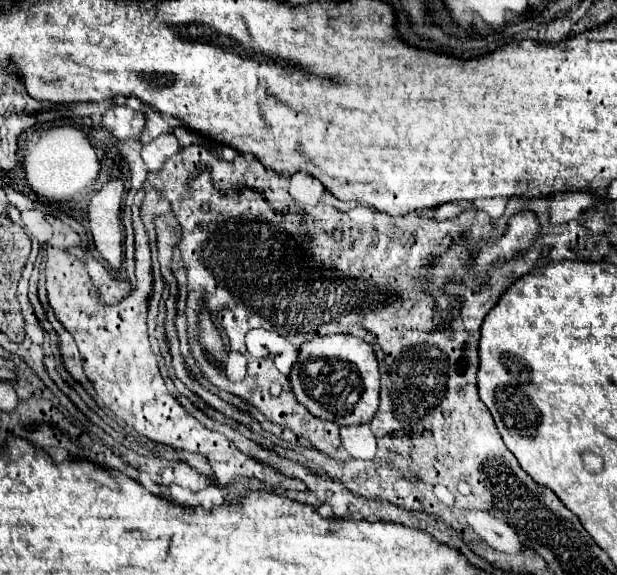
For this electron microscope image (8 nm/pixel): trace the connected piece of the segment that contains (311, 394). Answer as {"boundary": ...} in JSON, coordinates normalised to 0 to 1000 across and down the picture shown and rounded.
{"boundary":[[[543,581],[543,584],[520,584],[494,595],[485,609],[485,623],[475,633],[468,668],[475,675],[475,685],[481,696],[514,727],[536,730],[549,741],[582,741],[598,737],[608,727],[608,717],[614,710],[614,633],[608,623],[608,612],[598,598],[588,591],[579,591],[572,584]]]}

